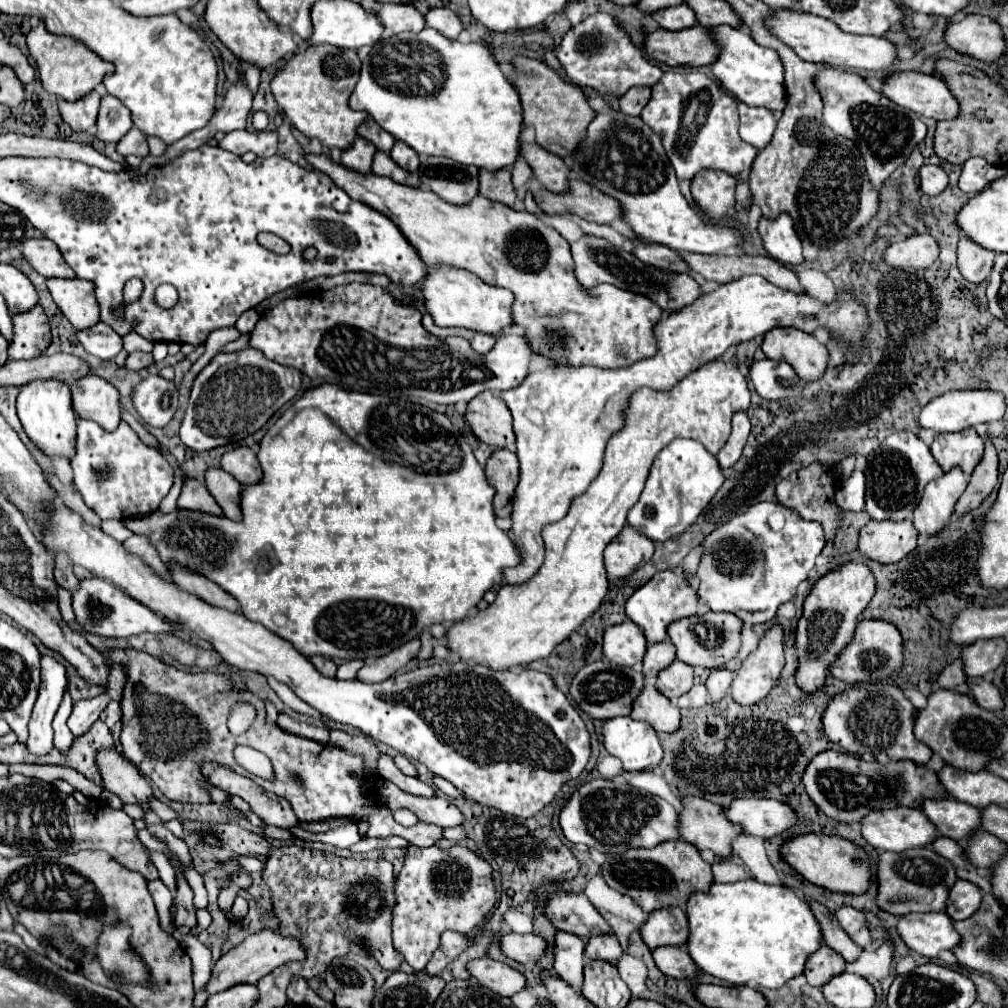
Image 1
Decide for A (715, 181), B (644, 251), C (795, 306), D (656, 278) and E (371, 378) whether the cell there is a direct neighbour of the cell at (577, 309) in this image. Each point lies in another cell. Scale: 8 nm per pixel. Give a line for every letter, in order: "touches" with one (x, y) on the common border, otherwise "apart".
A: apart
B: apart
C: touches (632, 362)
D: touches (609, 284)
E: touches (526, 336)

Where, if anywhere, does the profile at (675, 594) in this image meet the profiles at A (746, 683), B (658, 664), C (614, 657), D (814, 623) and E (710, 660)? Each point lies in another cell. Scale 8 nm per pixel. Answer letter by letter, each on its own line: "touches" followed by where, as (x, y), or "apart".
A: apart
B: touches (657, 642)
C: touches (641, 629)
D: apart
E: touches (678, 620)

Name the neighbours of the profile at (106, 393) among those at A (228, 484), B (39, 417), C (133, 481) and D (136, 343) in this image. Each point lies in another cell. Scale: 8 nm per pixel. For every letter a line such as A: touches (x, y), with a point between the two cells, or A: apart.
A: apart
B: touches (71, 403)
C: touches (99, 424)
D: apart

